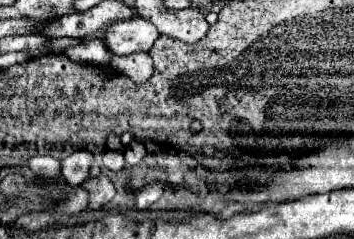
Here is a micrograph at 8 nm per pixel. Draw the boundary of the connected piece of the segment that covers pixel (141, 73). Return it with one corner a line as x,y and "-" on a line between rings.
147,52
133,53
129,57
111,57
111,65
115,71
127,75
135,83
145,83
152,73
152,59

